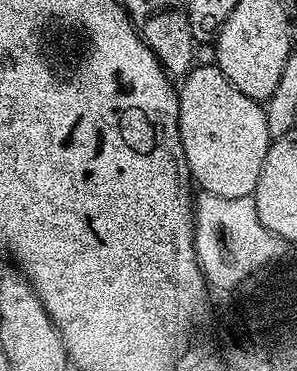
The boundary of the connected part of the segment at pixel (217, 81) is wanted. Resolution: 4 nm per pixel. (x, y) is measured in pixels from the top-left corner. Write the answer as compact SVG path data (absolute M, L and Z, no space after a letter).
M215 63L199 65L188 70L178 89L180 138L191 180L206 193L252 197L270 144L264 105L242 95Z

